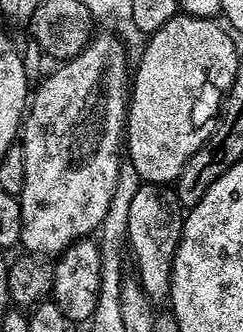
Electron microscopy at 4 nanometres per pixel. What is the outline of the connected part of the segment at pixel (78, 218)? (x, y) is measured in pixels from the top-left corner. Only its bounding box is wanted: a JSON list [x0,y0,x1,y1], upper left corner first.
[20,32,132,258]

